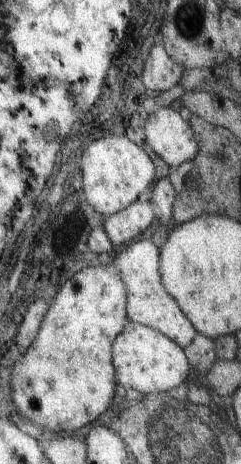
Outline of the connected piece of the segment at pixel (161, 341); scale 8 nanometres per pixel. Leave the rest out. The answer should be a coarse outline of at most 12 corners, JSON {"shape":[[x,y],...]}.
{"shape":[[126,321],[110,346],[117,386],[140,395],[180,386],[175,342]]}

